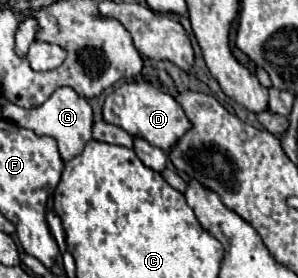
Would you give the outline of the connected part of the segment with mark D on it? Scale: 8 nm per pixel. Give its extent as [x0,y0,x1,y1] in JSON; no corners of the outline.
[102,82,188,152]

